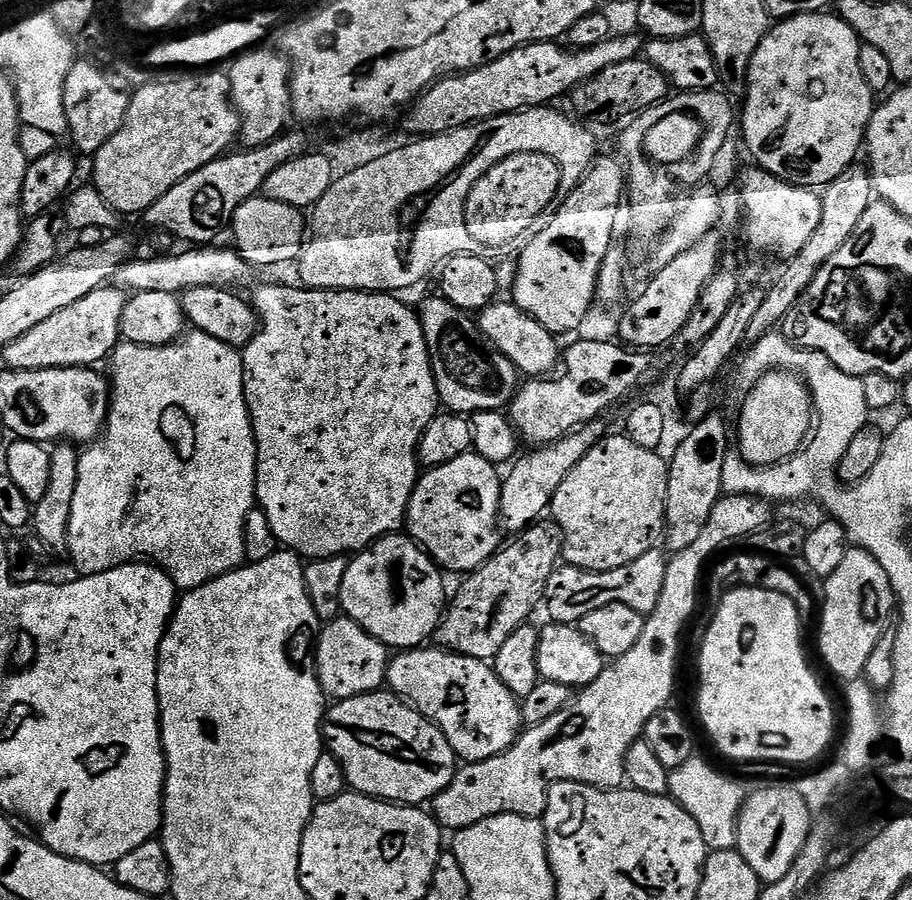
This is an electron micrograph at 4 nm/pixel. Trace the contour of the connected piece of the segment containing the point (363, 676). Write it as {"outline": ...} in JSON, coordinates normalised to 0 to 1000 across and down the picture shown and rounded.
{"outline":[[[374,687],[359,690],[352,697],[344,721],[346,730],[346,752],[355,764],[356,774],[365,779],[383,778],[399,773],[402,769],[420,766],[425,750],[427,721],[411,711],[397,696],[386,689]]]}

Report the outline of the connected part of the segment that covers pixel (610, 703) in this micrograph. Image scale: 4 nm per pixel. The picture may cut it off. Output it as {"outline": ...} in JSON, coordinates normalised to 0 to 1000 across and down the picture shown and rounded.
{"outline":[[[791,550],[783,562],[770,593],[752,611],[740,614],[732,623],[730,647],[726,647],[726,664],[721,664],[721,673],[709,681],[704,700],[704,709],[686,727],[674,730],[651,753],[651,758],[635,766],[634,772],[607,798],[599,798],[599,802],[576,808],[560,829],[550,838],[536,844],[525,844],[519,849],[510,848],[501,857],[499,864],[479,882],[476,890],[476,906],[484,921],[503,922],[514,920],[533,909],[542,909],[550,904],[568,904],[569,907],[595,908],[601,890],[601,874],[614,867],[624,867],[635,871],[646,871],[652,876],[679,876],[685,870],[684,843],[689,840],[691,829],[706,817],[708,802],[717,798],[717,793],[728,790],[738,781],[737,768],[741,764],[741,732],[746,729],[746,706],[763,676],[763,657],[768,653],[768,634],[772,626],[788,609],[797,607],[802,600],[822,598],[831,589],[848,581],[848,561],[833,551]]]}

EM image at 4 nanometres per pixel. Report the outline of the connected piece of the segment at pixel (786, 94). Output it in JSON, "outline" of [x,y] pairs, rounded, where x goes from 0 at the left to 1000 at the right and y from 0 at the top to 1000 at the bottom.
{"outline":[[[907,12],[882,13],[877,18],[865,18],[856,21],[852,29],[843,30],[838,39],[838,46],[831,51],[827,64],[822,69],[820,79],[820,96],[816,111],[816,160],[820,163],[820,169],[826,173],[828,181],[845,196],[852,196],[855,200],[861,200],[863,204],[874,204],[876,209],[888,209],[891,211],[902,211],[907,204],[914,202],[923,189],[928,189],[933,182],[940,181],[942,171],[945,169],[945,161],[950,156],[952,137],[956,130],[958,119],[958,103],[954,96],[950,96],[950,87],[945,87],[945,78],[941,73],[941,56],[944,51],[944,43],[932,33],[932,29],[927,22],[922,22],[920,17],[907,18]]]}

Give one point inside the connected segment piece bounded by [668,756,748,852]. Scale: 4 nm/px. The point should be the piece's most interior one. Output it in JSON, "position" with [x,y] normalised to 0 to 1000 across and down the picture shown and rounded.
{"position":[783,890]}

